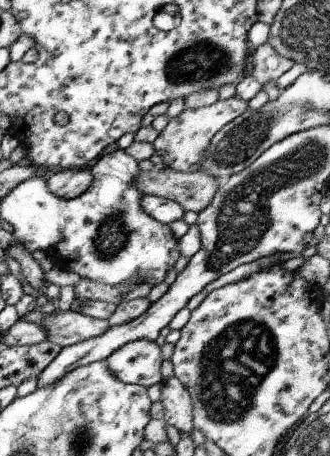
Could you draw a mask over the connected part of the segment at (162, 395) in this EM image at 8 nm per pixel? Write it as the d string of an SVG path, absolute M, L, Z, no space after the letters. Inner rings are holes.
M174 375L159 382L159 402L163 406L162 419L174 426L182 435L192 430L192 404L189 393Z

